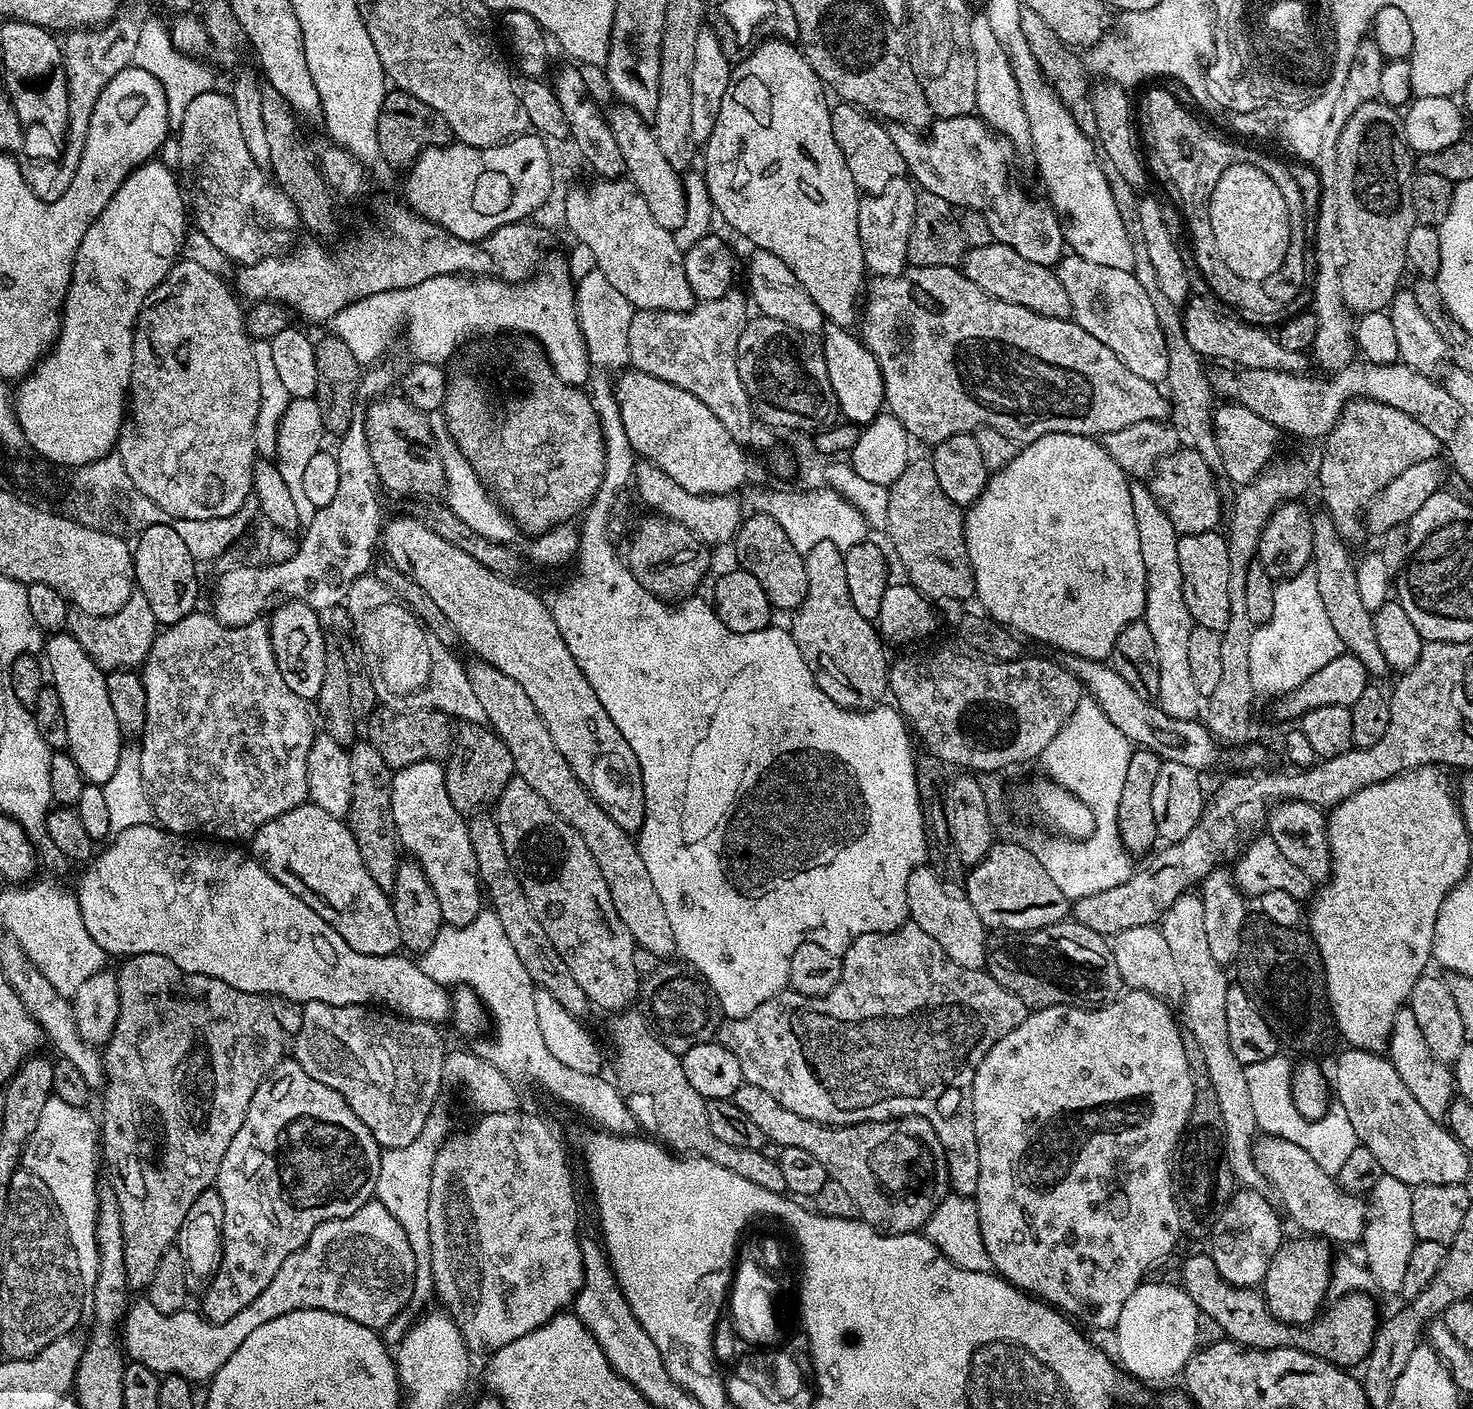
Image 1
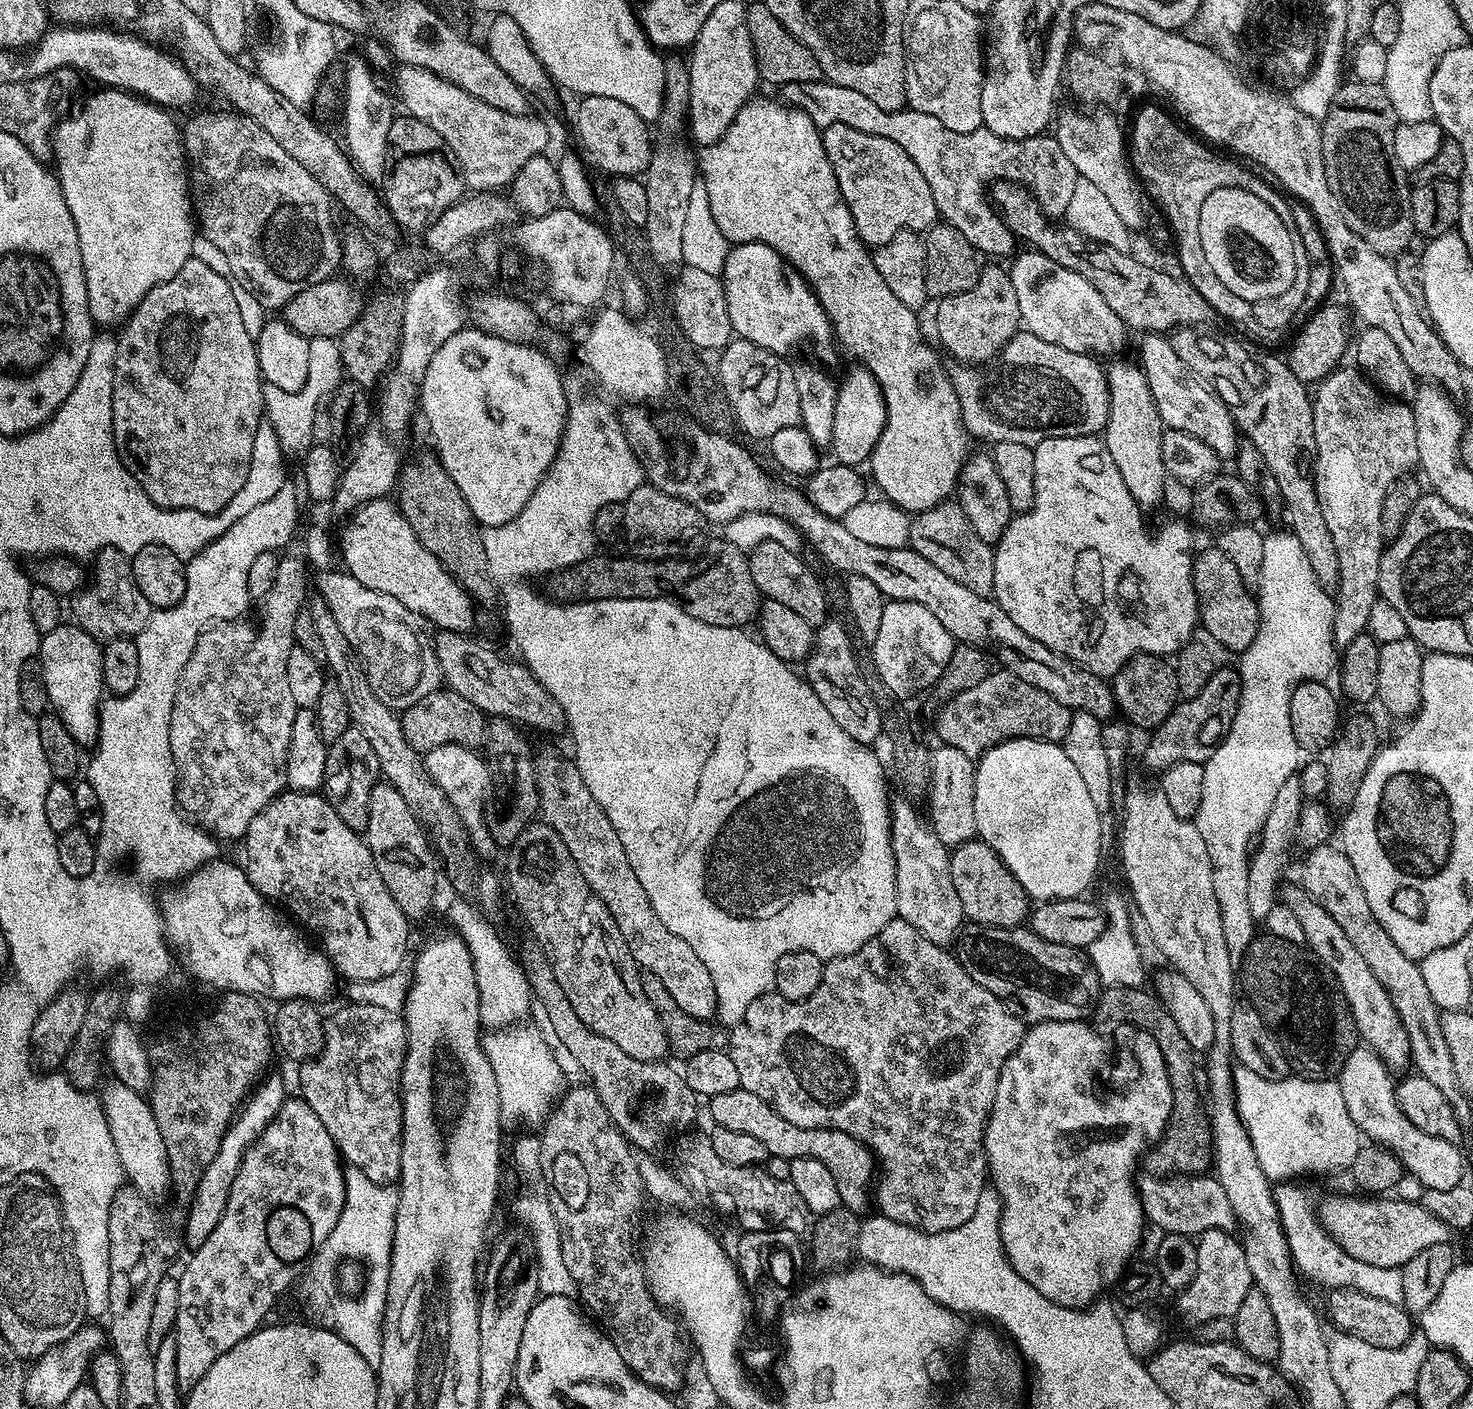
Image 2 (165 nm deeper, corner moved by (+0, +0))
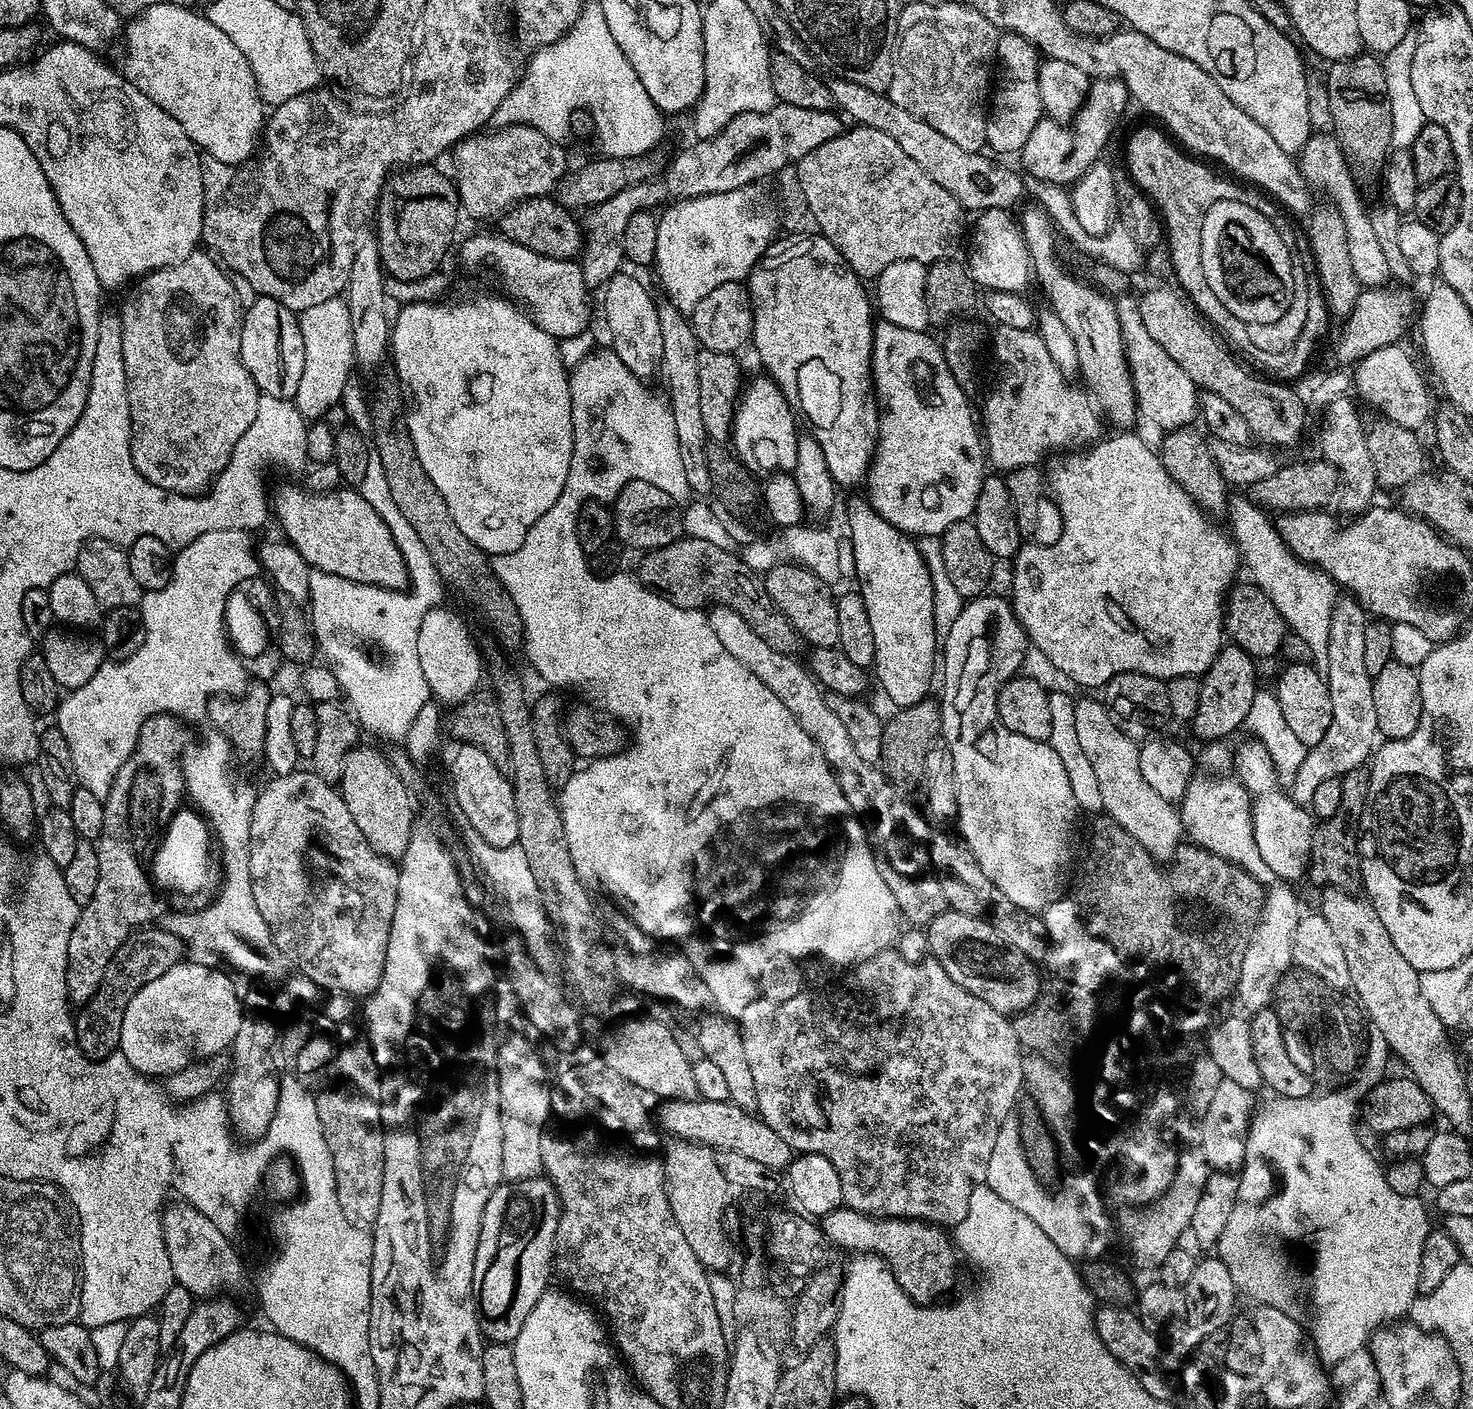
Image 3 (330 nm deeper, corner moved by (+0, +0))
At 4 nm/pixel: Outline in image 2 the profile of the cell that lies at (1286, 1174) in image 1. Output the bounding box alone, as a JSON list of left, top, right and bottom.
[1318,1196,1454,1269]

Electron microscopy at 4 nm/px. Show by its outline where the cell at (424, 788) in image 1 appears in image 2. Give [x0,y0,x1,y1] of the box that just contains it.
[422,744,498,858]

